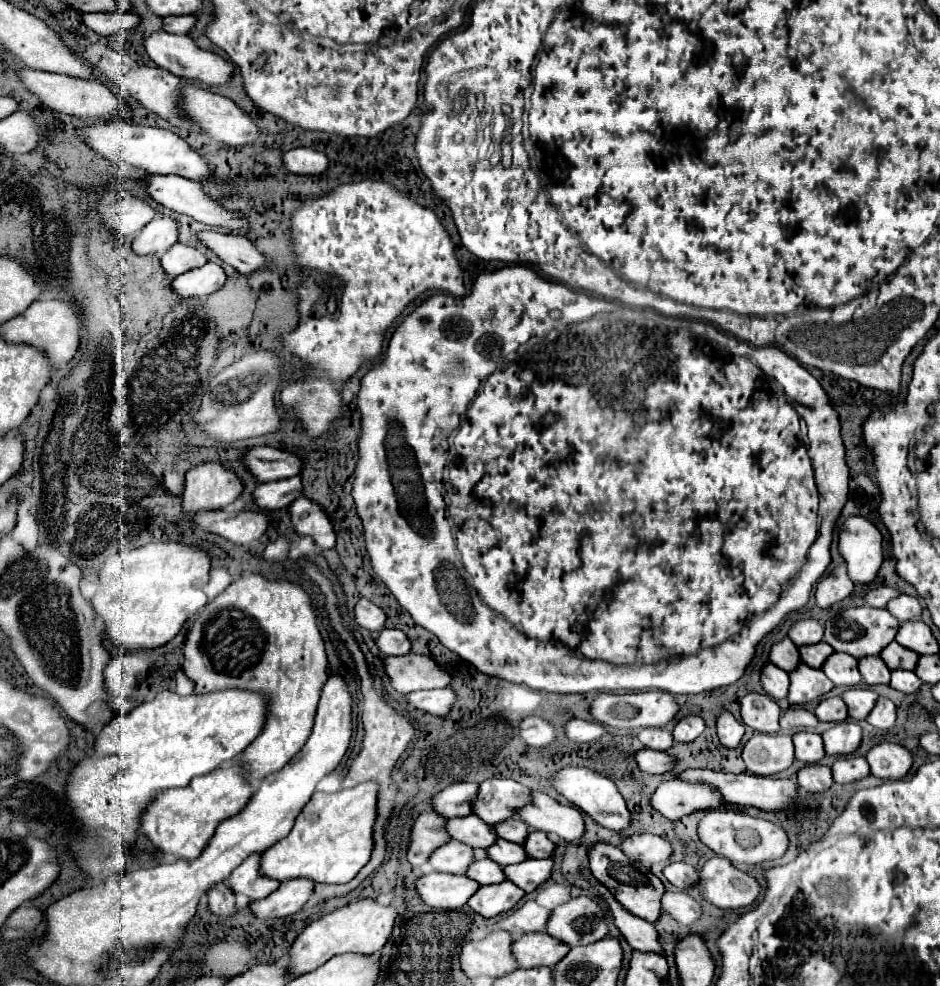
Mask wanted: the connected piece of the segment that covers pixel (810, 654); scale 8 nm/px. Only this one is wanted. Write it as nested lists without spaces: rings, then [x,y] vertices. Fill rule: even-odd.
[[[823,640],[823,642],[813,644],[813,646],[803,646],[803,648],[799,648],[799,652],[801,652],[801,660],[803,660],[807,666],[819,670],[819,668],[823,666],[823,662],[825,662],[835,650],[831,650],[831,646]]]

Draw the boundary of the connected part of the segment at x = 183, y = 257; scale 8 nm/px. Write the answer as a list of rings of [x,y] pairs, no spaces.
[[[175,244],[161,256],[161,266],[171,276],[179,276],[187,270],[199,268],[205,262],[207,262],[205,254],[191,244]]]

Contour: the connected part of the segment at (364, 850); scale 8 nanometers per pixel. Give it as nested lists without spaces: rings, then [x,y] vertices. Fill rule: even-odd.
[[[375,780],[333,794],[315,792],[295,820],[289,836],[263,854],[261,874],[279,882],[299,876],[325,884],[349,882],[371,860],[375,846],[373,830],[377,822],[377,802],[379,784]]]

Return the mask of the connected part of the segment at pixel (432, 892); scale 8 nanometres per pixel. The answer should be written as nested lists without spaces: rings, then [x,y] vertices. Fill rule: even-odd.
[[[431,872],[417,880],[417,892],[421,900],[431,908],[455,910],[463,908],[469,898],[479,890],[479,882],[469,876]]]

